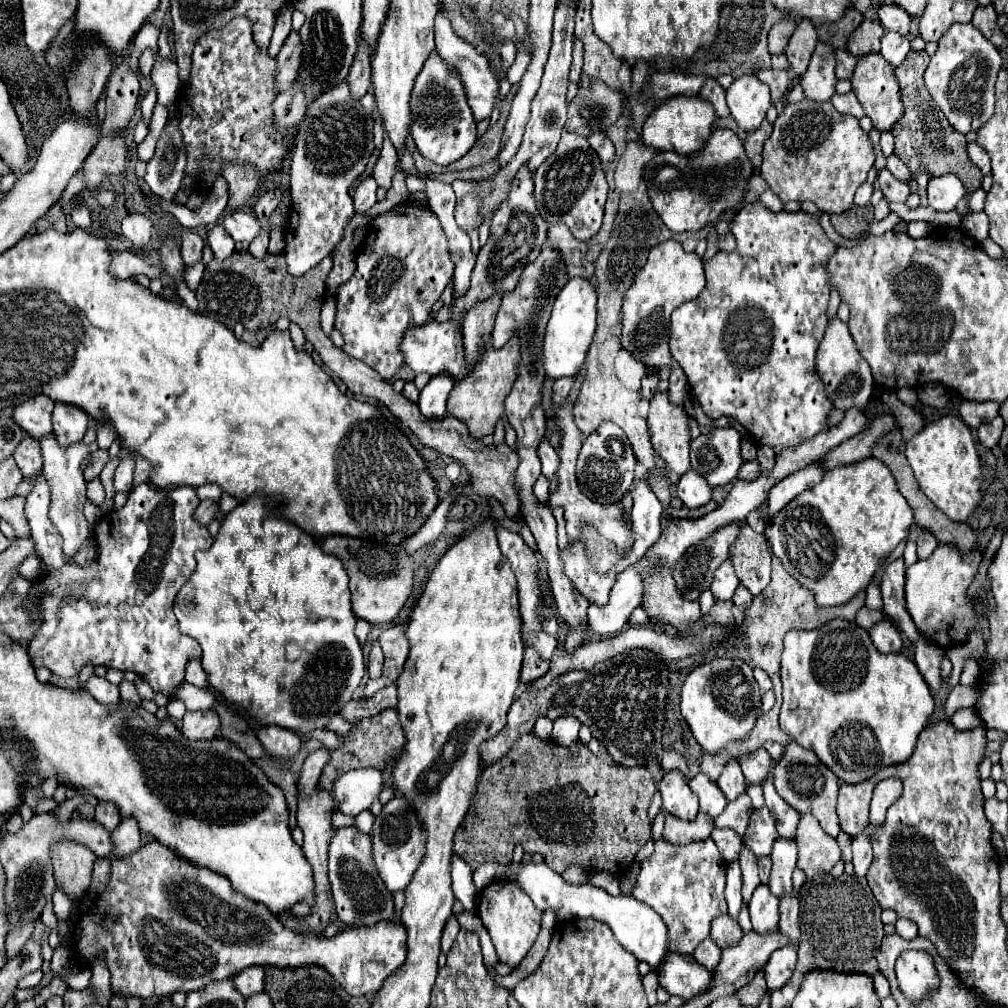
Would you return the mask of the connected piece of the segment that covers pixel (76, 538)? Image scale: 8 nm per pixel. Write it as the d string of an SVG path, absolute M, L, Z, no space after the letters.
M46 435L42 439L38 439L40 443L40 451L42 451L42 459L44 459L44 475L52 487L52 505L50 505L50 521L58 527L62 539L64 539L64 555L68 559L74 559L74 555L80 551L82 543L88 539L90 535L90 525L84 519L82 513L82 505L86 501L86 481L82 477L82 463L84 457L88 453L88 445L84 443L72 443L70 447L58 447L58 439L54 439L52 435Z

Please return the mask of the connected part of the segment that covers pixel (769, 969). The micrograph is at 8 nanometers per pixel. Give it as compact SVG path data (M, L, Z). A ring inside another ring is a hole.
M788 945L788 947L782 947L780 951L774 951L774 955L768 959L768 963L764 967L768 989L770 991L780 989L790 979L794 965L796 965L796 947L794 945Z

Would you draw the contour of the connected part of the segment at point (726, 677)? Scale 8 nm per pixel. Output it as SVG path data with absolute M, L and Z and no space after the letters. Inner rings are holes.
M716 657L710 663L694 667L684 679L680 695L682 717L688 721L696 741L708 753L718 753L726 749L726 745L746 739L762 713L760 687L752 675L752 667L742 659Z

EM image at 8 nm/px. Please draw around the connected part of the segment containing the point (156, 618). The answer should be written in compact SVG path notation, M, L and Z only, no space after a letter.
M142 483L142 485L136 485L130 495L128 495L128 501L126 505L116 513L108 513L106 517L102 517L102 521L96 525L94 529L94 539L96 539L96 559L88 565L88 567L78 567L76 563L66 563L66 567L62 567L62 571L56 571L56 573L46 573L40 583L36 581L36 591L42 595L42 627L38 629L36 637L32 639L30 647L28 647L28 653L30 653L30 659L32 659L32 665L34 667L48 667L54 675L58 677L72 677L76 673L80 673L80 669L90 661L94 665L104 665L108 669L120 669L120 671L134 671L136 675L144 677L150 687L154 691L162 691L162 693L170 693L176 685L180 685L184 681L184 669L188 665L188 661L192 659L202 659L202 649L198 645L196 639L192 637L184 637L178 629L178 621L174 619L174 613L172 613L172 603L174 603L174 597L176 593L182 589L182 585L186 583L186 579L190 579L190 575L194 573L196 569L196 551L206 551L214 541L212 537L208 535L206 527L200 527L194 519L192 519L192 511L196 509L196 505L200 503L198 495L196 495L196 489L194 487L176 487L172 491L156 491L152 485L148 483Z

